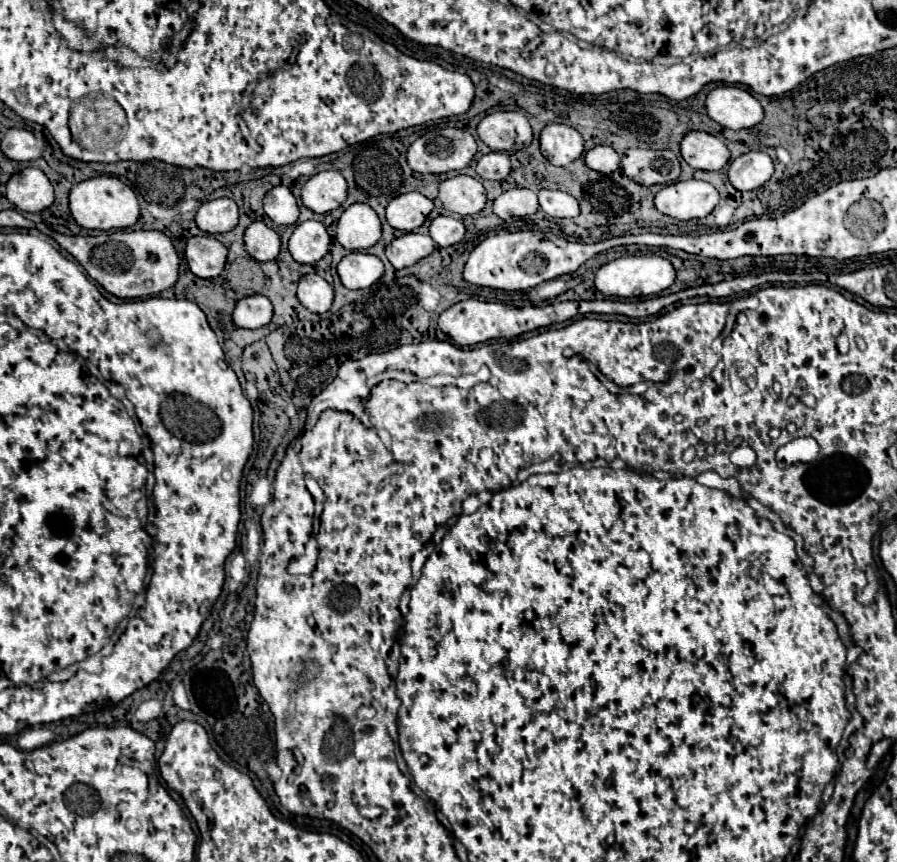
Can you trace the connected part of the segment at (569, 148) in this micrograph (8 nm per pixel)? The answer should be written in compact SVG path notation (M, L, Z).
M549 124L541 132L541 154L553 166L569 166L585 152L585 140L567 124Z

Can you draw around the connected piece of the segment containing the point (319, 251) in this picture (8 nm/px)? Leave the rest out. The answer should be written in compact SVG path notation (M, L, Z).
M317 220L301 222L289 238L289 252L301 264L315 264L331 250L331 236Z

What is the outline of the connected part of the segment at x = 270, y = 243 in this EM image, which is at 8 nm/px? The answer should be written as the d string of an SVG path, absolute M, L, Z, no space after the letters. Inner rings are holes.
M253 222L245 230L245 248L249 256L253 256L257 262L269 262L279 256L281 238L273 228L265 226L263 222Z

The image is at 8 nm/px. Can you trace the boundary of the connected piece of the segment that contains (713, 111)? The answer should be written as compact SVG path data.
M719 86L711 90L705 102L705 110L709 118L731 130L753 128L765 118L759 100L737 86Z

